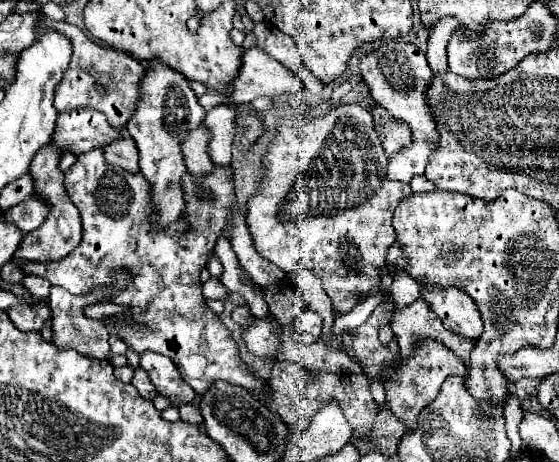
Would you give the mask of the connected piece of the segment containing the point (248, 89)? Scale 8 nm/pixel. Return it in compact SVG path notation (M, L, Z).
M251 48L243 54L241 58L241 68L235 76L235 80L229 84L227 92L219 92L215 88L209 88L201 98L201 106L205 106L207 110L211 110L213 106L219 106L221 102L231 102L231 104L241 104L241 102L251 102L259 96L269 96L269 98L279 98L283 94L301 94L303 90L303 82L287 68L283 66L281 62L277 62L275 58L271 58L269 54L265 54L263 50L257 50L257 48Z

